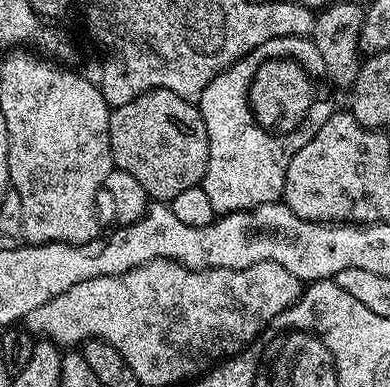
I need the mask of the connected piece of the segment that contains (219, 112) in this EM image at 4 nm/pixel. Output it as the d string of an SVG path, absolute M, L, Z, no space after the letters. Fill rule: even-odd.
M306 37L270 39L235 61L229 69L222 70L204 88L198 99L208 136L208 166L202 184L217 215L241 213L283 198L290 159L318 135L318 127L322 127L334 111L331 88L326 63L322 63L316 44Z

